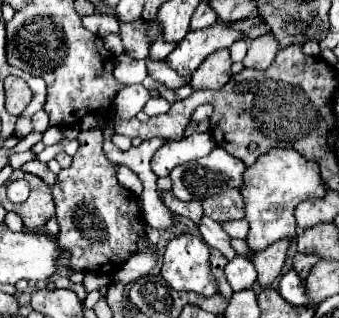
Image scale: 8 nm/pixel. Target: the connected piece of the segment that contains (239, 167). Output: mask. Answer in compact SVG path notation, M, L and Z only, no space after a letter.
M214 147L210 155L198 159L198 161L190 161L186 165L180 165L174 169L174 173L170 173L172 177L172 193L180 199L180 201L202 201L210 195L220 193L220 189L226 187L236 187L242 189L242 173L244 173L246 165L242 159L226 153L222 147Z

